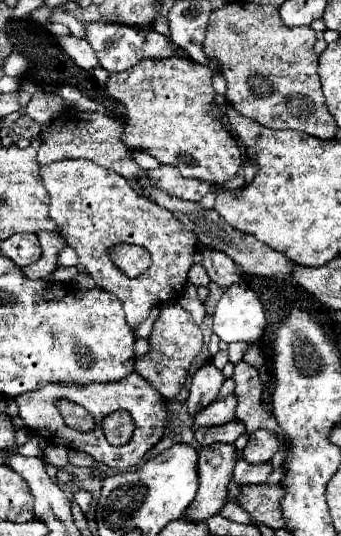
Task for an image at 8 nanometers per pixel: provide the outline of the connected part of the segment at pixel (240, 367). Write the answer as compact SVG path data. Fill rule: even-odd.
M236 363L232 381L236 383L234 395L238 399L236 419L246 425L248 435L252 435L256 429L268 429L282 437L278 423L274 423L274 417L268 413L266 403L262 399L266 385L262 383L258 371L248 363Z

